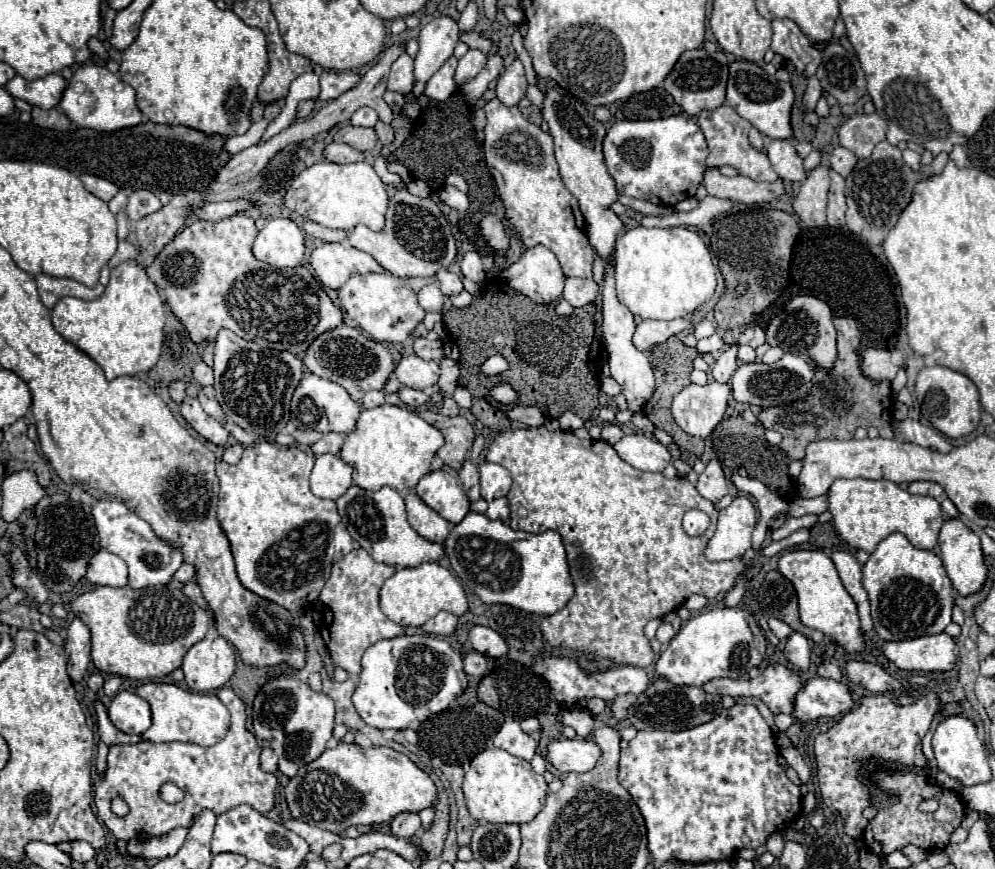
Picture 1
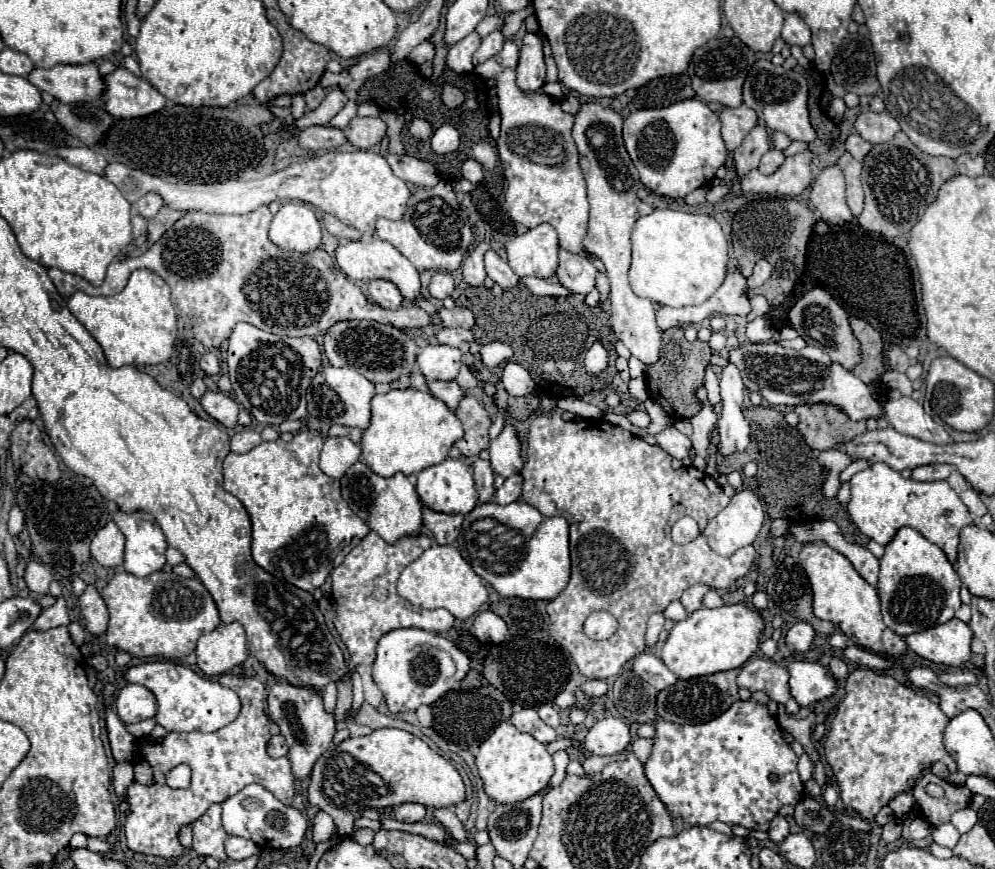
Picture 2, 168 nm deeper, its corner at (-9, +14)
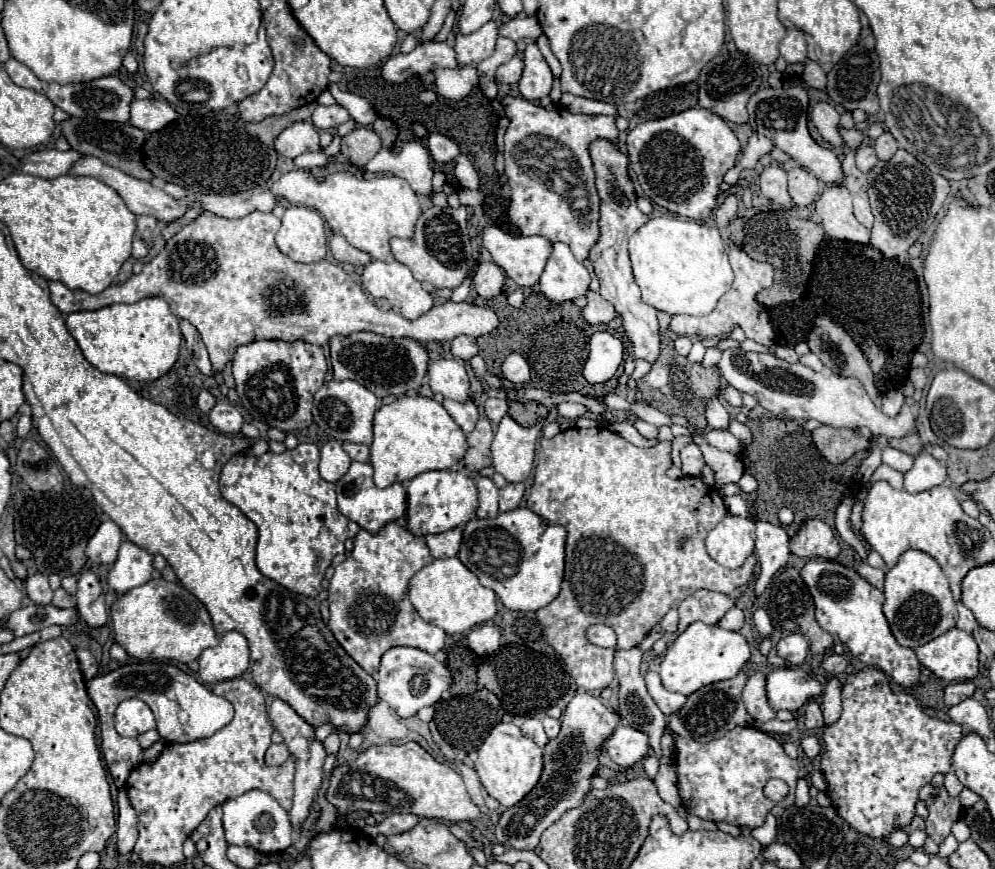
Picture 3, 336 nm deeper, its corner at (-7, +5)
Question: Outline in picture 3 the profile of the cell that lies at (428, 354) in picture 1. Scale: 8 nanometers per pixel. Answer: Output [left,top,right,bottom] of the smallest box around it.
[451,336,477,360]

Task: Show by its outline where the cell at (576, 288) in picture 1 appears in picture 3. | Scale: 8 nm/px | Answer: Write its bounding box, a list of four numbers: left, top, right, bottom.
[539,244,589,304]

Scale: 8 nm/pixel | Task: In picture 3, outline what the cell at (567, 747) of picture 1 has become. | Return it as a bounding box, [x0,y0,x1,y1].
[605,726,649,768]

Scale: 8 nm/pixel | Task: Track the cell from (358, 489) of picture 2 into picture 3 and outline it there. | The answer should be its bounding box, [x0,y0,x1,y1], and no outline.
[337,462,407,534]

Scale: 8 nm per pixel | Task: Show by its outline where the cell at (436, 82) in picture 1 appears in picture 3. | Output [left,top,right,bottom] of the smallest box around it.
[455,20,499,66]

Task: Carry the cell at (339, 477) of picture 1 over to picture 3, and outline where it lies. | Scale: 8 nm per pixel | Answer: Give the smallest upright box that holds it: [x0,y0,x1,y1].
[319,440,351,482]

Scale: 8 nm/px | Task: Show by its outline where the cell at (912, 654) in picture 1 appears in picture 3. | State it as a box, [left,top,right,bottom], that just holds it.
[915,628,979,682]

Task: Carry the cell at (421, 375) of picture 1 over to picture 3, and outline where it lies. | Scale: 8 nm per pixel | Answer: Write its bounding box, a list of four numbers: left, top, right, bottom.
[427,360,469,402]

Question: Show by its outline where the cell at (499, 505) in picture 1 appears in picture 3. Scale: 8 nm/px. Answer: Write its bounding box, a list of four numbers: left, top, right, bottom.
[499,482,525,512]

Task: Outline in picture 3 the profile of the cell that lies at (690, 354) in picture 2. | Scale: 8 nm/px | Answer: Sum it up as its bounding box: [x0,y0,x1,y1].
[637,338,721,428]

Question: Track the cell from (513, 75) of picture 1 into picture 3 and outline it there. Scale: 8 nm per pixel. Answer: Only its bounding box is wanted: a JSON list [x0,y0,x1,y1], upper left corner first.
[519,44,551,102]

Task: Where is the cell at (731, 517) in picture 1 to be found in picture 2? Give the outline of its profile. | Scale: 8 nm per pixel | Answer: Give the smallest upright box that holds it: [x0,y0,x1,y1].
[703,489,765,557]

